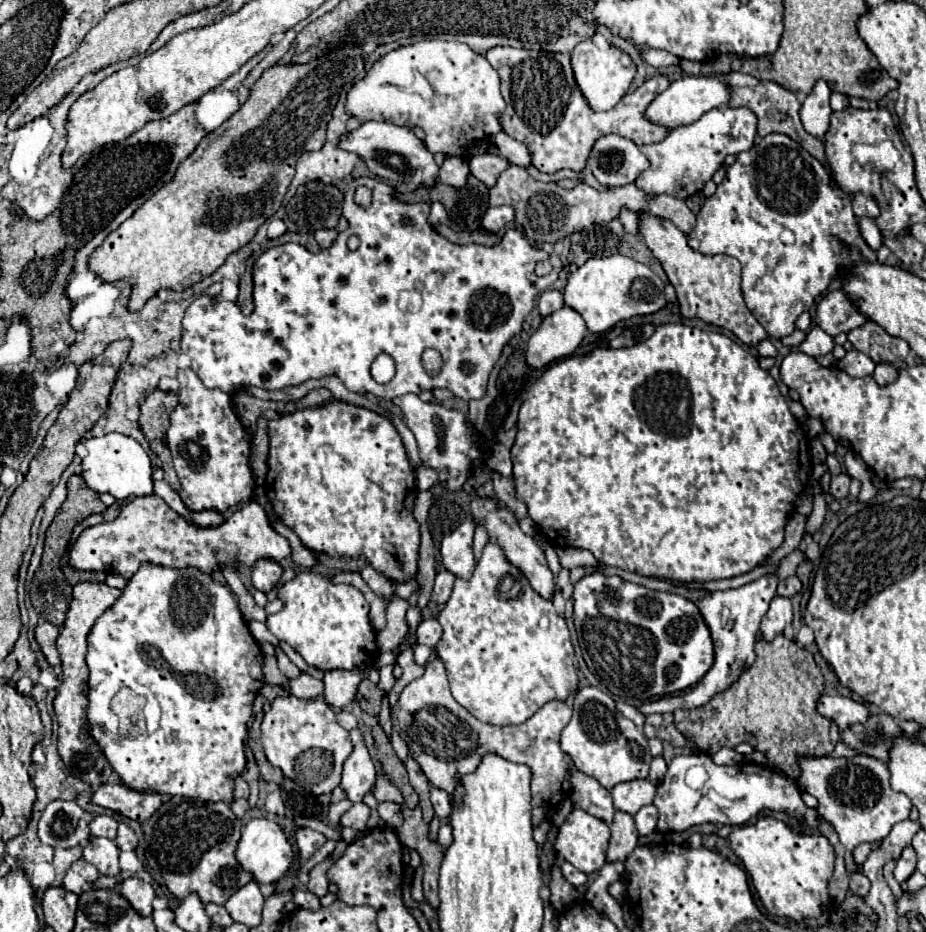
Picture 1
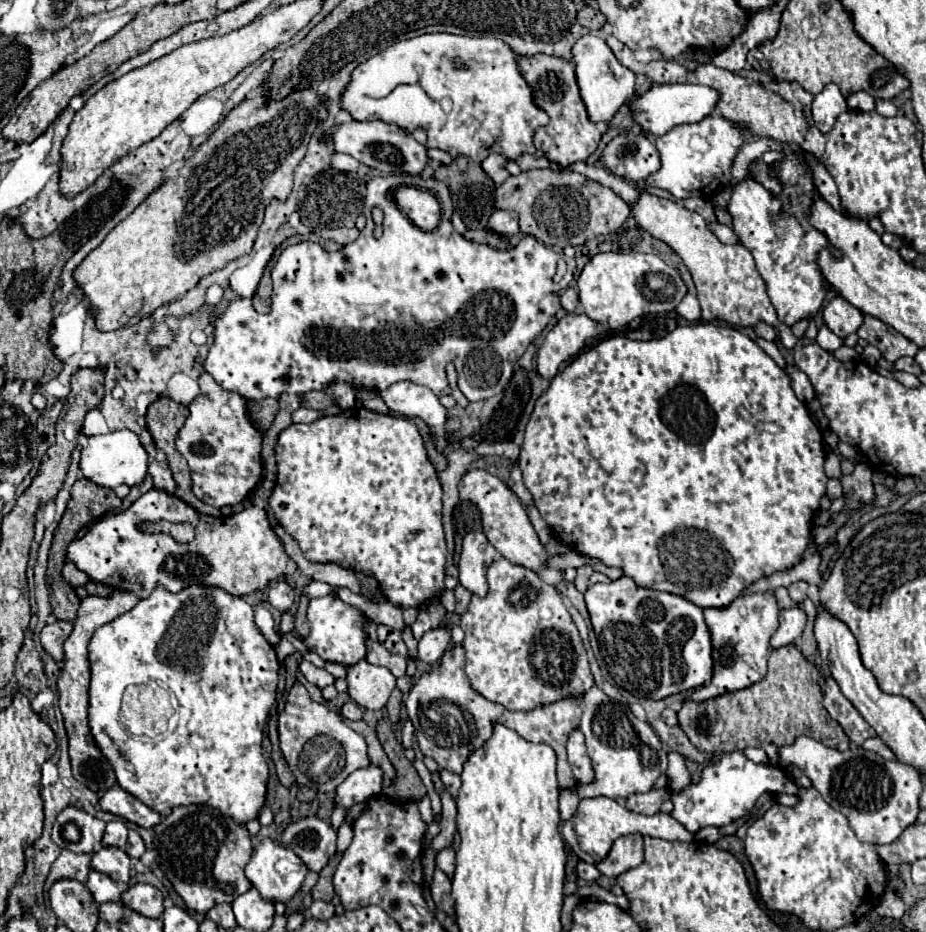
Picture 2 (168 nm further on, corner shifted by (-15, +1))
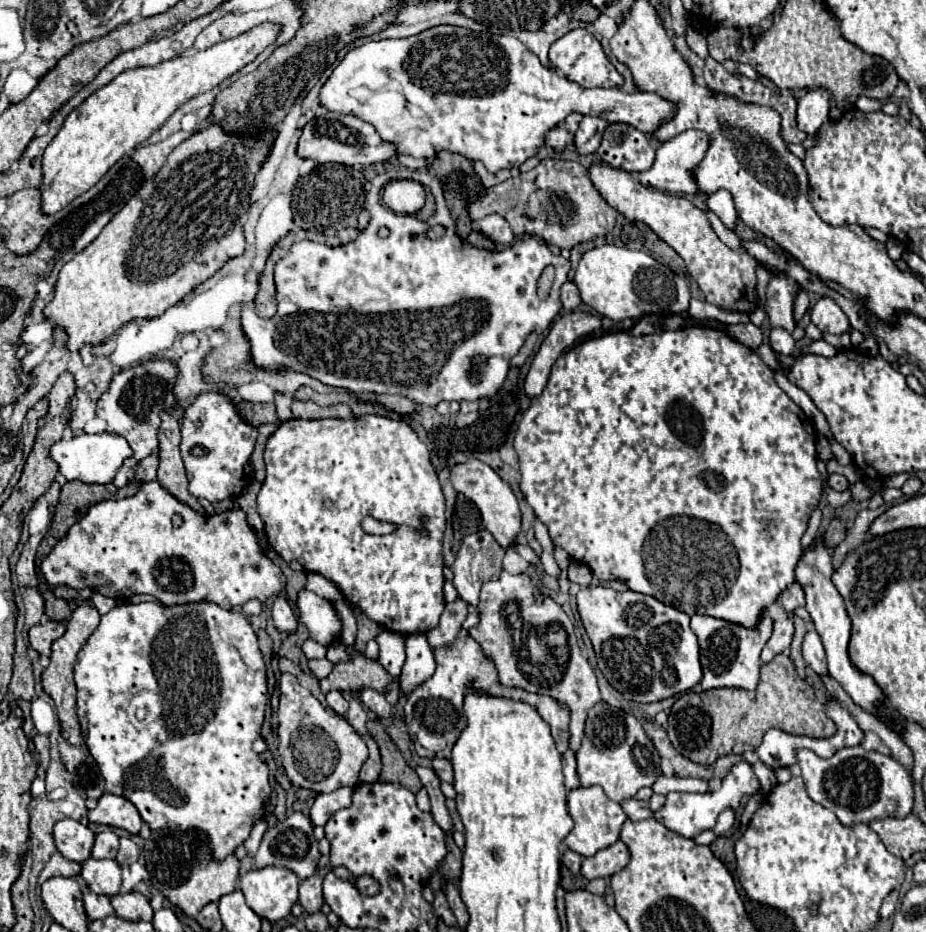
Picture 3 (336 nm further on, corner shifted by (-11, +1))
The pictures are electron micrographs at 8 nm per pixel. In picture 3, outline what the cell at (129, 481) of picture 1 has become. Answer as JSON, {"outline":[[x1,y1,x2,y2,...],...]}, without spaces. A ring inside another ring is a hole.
{"outline":[[79,434,73,436,71,440,61,440,57,444,51,446,51,460,59,466,59,472,67,478,67,480,81,480,87,484,107,484,113,480,115,472,121,468,123,460,129,458,133,452,127,444,125,438,117,436,117,434]]}

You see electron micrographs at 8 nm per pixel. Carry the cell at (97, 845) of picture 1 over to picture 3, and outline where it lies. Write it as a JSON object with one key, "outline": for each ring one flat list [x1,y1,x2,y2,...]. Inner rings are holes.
{"outline":[[89,858,81,864,81,878,93,894,107,894,111,898,121,888,121,866,115,860]]}

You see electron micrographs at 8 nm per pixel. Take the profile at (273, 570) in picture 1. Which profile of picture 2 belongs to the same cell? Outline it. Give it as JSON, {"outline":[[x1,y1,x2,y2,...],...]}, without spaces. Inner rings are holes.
{"outline":[[279,578,275,582,269,584,269,590,267,590,267,600,269,604,283,612,283,610,289,610,293,606,293,600,295,600,295,592,293,592,293,586,287,584,285,578]]}

